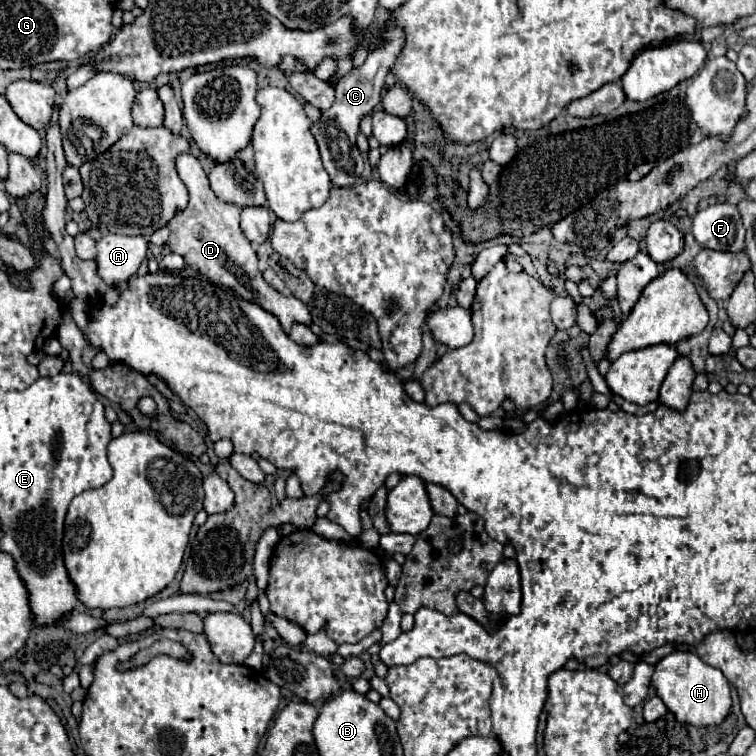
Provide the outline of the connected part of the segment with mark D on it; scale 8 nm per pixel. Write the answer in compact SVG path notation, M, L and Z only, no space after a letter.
M181 153L175 161L175 165L177 165L177 173L181 177L181 181L185 183L185 187L189 191L189 205L185 211L177 213L173 217L173 221L169 221L171 235L169 235L167 243L169 243L171 251L181 255L185 259L185 263L195 273L205 275L215 285L233 289L245 301L257 303L265 311L273 313L279 319L285 333L289 333L293 323L301 323L301 325L309 327L311 325L309 309L297 297L293 297L293 295L285 297L283 293L279 293L277 289L273 289L271 285L265 283L261 271L257 269L255 249L247 241L247 237L241 233L241 227L239 227L241 209L237 205L223 203L215 197L215 193L209 187L209 179L207 179L203 167L195 157L191 157L189 153Z

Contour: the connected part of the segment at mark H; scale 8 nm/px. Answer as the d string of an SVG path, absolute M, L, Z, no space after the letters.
M673 651L667 657L663 657L655 665L651 683L657 695L665 701L667 709L681 723L689 723L695 727L719 725L731 709L731 689L723 673L703 663L695 653L689 653L689 651Z

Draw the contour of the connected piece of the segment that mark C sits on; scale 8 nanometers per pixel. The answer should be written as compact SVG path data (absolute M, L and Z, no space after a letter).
M397 23L389 25L389 29L383 29L379 37L381 43L367 55L365 63L357 69L351 69L335 83L335 103L327 111L321 111L321 119L311 125L311 133L317 141L323 167L329 173L331 183L335 187L351 187L361 177L363 157L361 151L357 149L359 123L363 117L371 115L373 109L381 103L385 77L391 71L393 63L397 61L401 49L405 47L405 31Z

